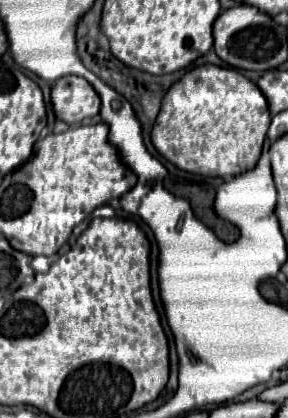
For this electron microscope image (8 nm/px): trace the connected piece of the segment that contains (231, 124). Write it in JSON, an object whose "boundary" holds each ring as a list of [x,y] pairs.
{"boundary":[[[205,64],[189,70],[167,90],[151,142],[161,156],[185,172],[235,176],[257,166],[269,124],[269,104],[257,84],[235,68]]]}

